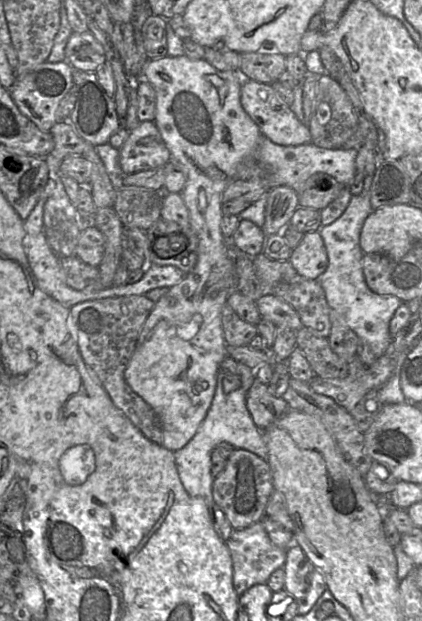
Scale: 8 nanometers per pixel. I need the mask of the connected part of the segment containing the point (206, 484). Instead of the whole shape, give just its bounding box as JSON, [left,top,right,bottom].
[174,363,268,515]

